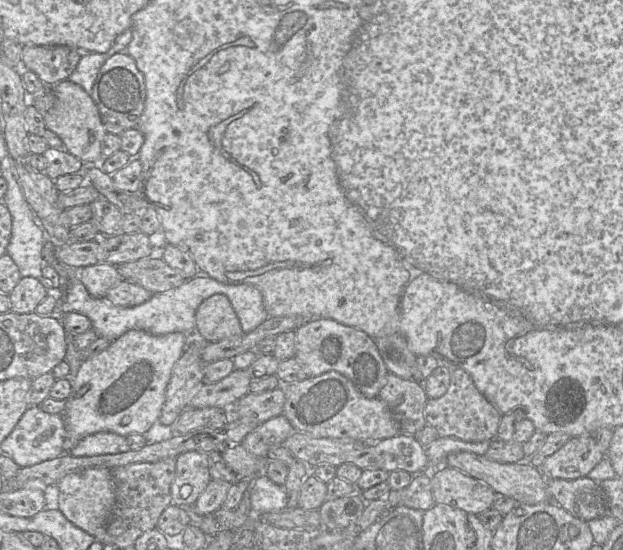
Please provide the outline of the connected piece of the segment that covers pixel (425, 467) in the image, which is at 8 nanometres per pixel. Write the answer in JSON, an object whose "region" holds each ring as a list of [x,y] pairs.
{"region":[[[293,432],[284,442],[296,459],[303,461],[311,470],[320,464],[338,467],[345,463],[354,464],[362,470],[403,470],[412,475],[429,472],[429,461],[425,446],[412,435],[399,434],[380,441],[356,441],[329,438],[314,438],[301,432]]]}

